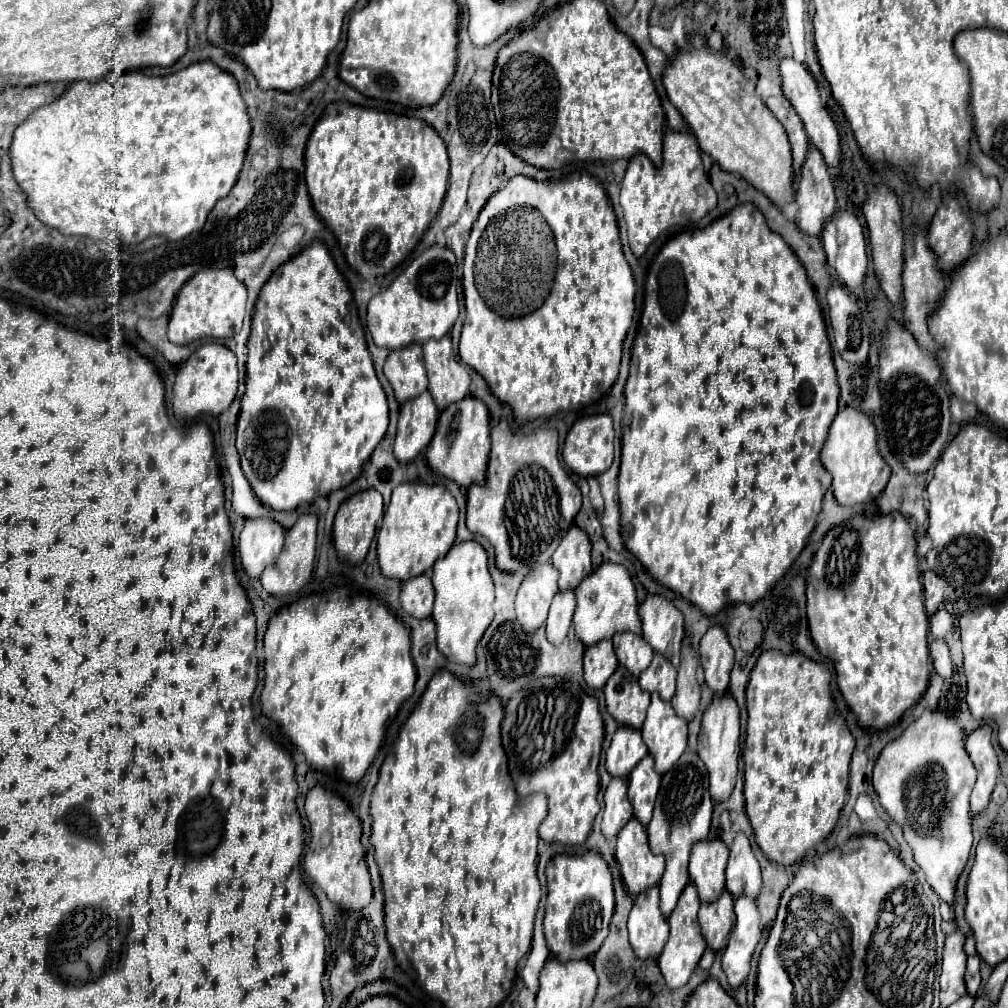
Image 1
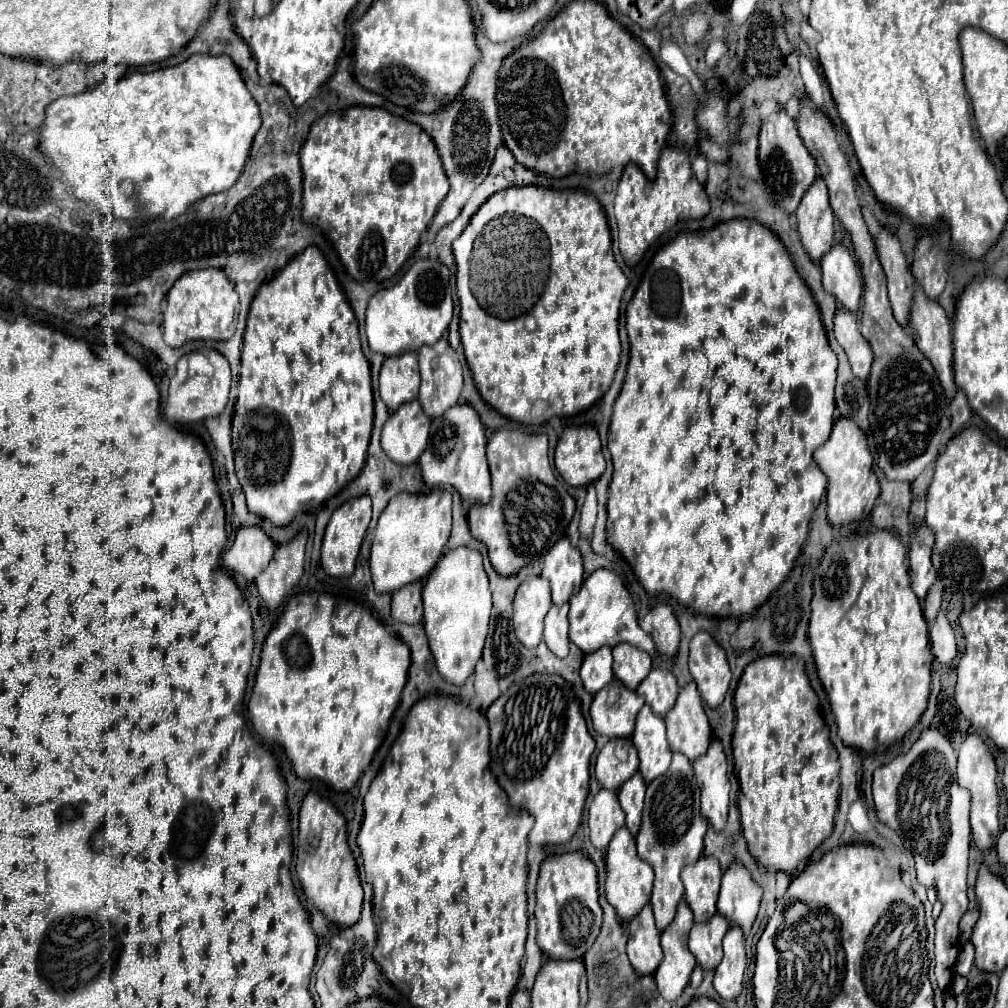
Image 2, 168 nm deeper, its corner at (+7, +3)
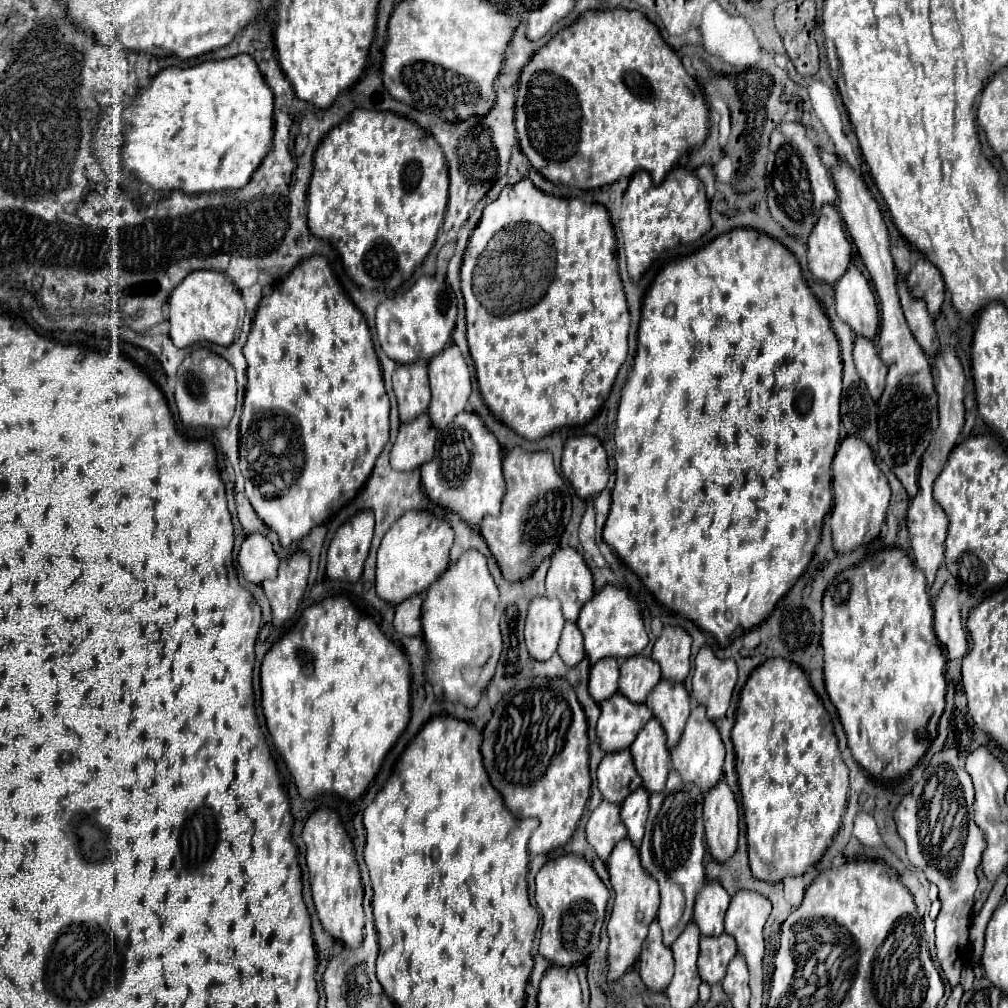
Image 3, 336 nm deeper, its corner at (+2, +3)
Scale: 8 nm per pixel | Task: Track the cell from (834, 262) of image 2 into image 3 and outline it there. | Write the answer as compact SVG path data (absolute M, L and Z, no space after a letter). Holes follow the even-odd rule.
M848 265L846 273L834 285L834 297L838 317L848 323L856 335L872 339L878 329L878 305L862 271Z

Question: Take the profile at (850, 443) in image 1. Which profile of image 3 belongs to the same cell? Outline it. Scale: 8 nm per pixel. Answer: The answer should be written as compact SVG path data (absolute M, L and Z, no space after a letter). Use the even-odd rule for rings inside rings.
M846 437L840 441L832 461L832 493L834 509L830 527L834 549L838 553L848 553L862 543L870 543L874 537L878 537L890 501L890 487L884 473L874 461L872 449L860 437Z

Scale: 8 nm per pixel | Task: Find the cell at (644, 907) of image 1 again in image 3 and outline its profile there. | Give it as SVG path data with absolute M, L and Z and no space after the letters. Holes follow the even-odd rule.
M654 919L640 953L640 977L648 989L664 991L674 973L674 959L670 947L662 943L662 931Z

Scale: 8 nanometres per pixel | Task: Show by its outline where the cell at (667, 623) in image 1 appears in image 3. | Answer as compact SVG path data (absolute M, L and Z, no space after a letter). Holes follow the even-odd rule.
M664 627L652 649L652 659L660 663L662 677L670 681L684 681L690 671L692 637L682 627Z

